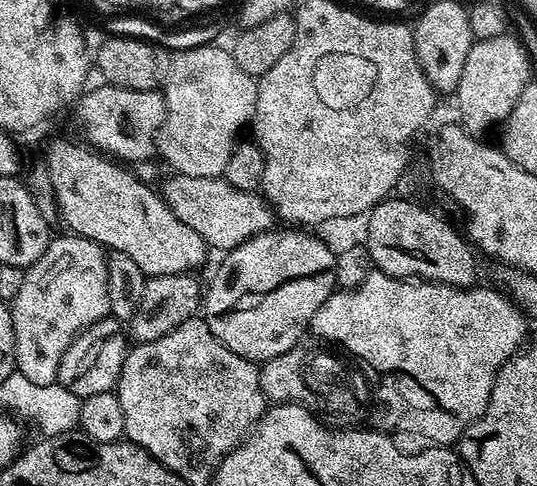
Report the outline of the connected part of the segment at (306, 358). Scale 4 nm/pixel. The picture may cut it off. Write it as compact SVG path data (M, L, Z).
M305 339L291 351L275 355L275 359L260 366L259 387L269 403L292 403L313 410L328 426L335 429L348 429L362 424L365 417L365 396L371 389L365 386L361 377L356 377L339 358L320 340Z

